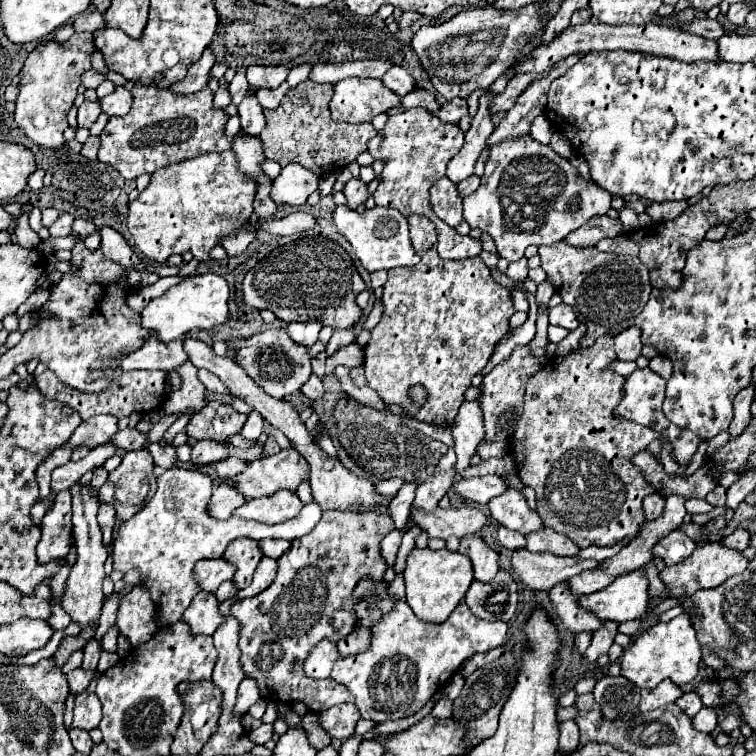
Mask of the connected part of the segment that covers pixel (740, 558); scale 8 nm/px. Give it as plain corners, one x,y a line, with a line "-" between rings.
706,541
702,545
696,547
696,551
686,557
682,563
676,563
672,567
666,567
660,573
662,583
666,585
666,589
670,591
670,595
692,595
698,589
710,589
710,587
718,587
720,583
724,583
728,577
744,573
748,567
748,559
742,555
742,551
730,549
726,545
722,545
720,541

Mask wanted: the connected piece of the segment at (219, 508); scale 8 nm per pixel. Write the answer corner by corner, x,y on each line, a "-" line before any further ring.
234,483
216,485
212,493
212,501
210,501
210,513
216,519
228,519
234,509
244,505
244,501
246,501
244,495
236,489

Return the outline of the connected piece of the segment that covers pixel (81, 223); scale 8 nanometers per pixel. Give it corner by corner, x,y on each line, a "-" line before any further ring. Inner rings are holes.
77,218
72,226
72,230
75,233
78,233
80,237
85,238
90,233
93,233
97,227
94,225
92,221
84,220
82,218

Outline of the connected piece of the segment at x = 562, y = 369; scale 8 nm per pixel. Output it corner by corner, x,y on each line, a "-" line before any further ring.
598,337
596,343
588,349
576,349
570,355
550,359
538,373
534,373
526,385
524,413
512,437
512,449
516,455
520,479
536,491
536,511
542,517
544,525
564,533
578,547
590,545
616,545
622,539
632,539
638,535
646,523
642,499
648,493
654,493
654,487
648,485
630,459
640,449
646,449
652,441
658,441
661,447
661,461
664,471
675,474
679,464
672,456
672,445
668,439
644,425
632,423
616,415
616,405
624,399
624,377
612,369
616,361
614,337

